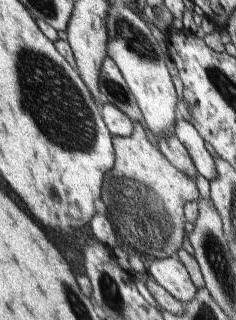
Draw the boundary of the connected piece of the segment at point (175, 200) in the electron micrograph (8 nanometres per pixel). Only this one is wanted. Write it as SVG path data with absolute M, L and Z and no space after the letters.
M134 123L134 133L130 137L113 137L112 144L116 160L113 168L105 173L102 184L102 200L108 210L108 219L112 221L116 232L121 234L121 240L125 240L133 252L145 254L145 260L161 260L173 256L181 247L187 247L184 208L188 202L201 200L196 179L189 178L175 168L147 139L145 126L139 123Z

